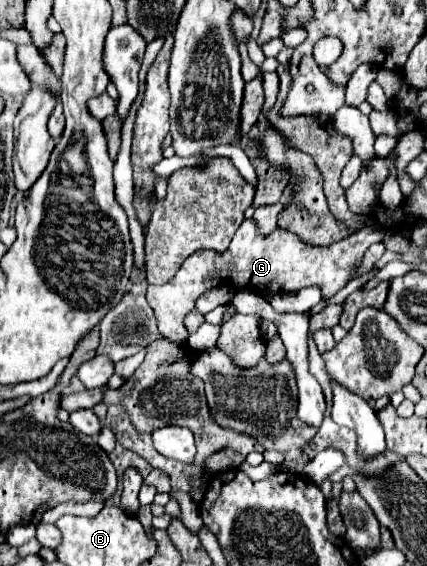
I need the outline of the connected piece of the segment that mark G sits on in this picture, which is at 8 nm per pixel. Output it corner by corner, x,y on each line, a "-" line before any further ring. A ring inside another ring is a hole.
244,220
234,234
230,248
224,254
216,254
212,250
192,254
190,258
186,258
186,262
170,282
162,286
150,284
146,290
146,300
156,314
160,334
170,342
182,344
188,338
182,320
194,308
196,298
206,290
212,290
216,286
228,286
232,290
252,288
258,294
286,294
298,292
308,286
318,286
322,290
322,298
328,300
348,284
348,278
350,274
354,274
354,268
360,262
362,254
372,244
382,242
384,232
386,230
382,226
368,226
340,242
316,248
306,246
298,236
282,228
276,228
270,236
260,236
254,220

